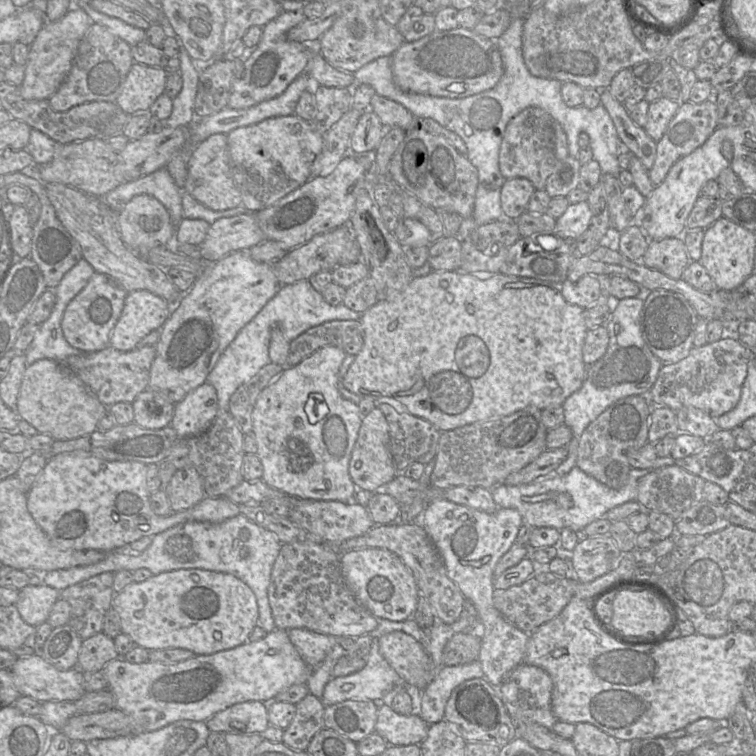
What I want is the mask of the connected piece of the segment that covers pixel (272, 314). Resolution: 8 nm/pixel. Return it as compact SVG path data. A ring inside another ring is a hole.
M308 279L281 285L275 296L238 332L207 376L206 382L213 385L217 391L219 412L228 411L230 397L238 387L247 383L263 366L270 363L269 343L271 330L275 326L279 326L287 341L291 342L314 326L332 320L359 320L361 314L343 303L330 305Z

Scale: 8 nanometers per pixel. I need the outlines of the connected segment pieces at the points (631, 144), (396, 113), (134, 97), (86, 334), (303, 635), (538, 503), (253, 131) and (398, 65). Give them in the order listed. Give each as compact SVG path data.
M608 89L597 90L600 91L600 103L609 113L619 139L628 148L629 153L635 155L642 165L650 170L656 158L657 142L646 133L643 127L633 122L623 104L617 101Z
M375 94L370 103L370 109L380 119L386 128L416 127L417 119L408 109L394 100Z
M134 62L115 103L128 115L147 112L164 93L167 76L164 68Z
M95 272L85 288L68 304L63 314L61 327L67 342L82 353L100 351L110 345L111 333L124 308L127 291L106 275Z
M292 628L288 636L302 659L313 669L319 666L336 644L335 637L304 628Z
M670 456L658 457L648 468L632 468L627 483L618 490L599 482L577 466L565 475L539 478L523 485L499 484L490 490L498 507L518 510L523 517L523 523L534 528L571 528L581 532L591 522L601 519L609 510L626 502L637 501L639 479L661 467L675 465L675 461Z
M296 115L265 119L257 124L239 127L227 134L233 179L241 192L242 204L256 213L279 201L312 178L312 165L321 153L323 137L309 121Z
M457 27L436 29L417 41L405 41L392 55L392 72L394 83L404 92L459 99L493 88L504 67L495 40Z

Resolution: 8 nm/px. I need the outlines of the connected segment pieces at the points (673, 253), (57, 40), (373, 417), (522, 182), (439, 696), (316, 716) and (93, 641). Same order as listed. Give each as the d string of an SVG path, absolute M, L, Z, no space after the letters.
M670 237L650 240L640 261L670 278L681 279L684 269L692 260L682 237Z
M71 9L63 17L53 22L46 22L29 46L25 64L25 76L20 85L21 95L26 100L49 100L66 79L72 67L78 46L91 23L86 12Z
M375 407L362 419L349 463L349 475L356 484L356 489L376 492L382 490L397 474L390 452L389 426L382 411Z
M526 178L506 179L500 194L503 217L517 219L525 213L535 190L532 182Z
M479 659L463 665L440 667L433 681L422 692L420 716L429 725L442 721L453 690L467 680L483 677Z
M310 693L295 706L294 718L284 729L282 742L294 750L305 751L313 736L324 728L325 706L321 699Z
M99 632L83 640L77 668L84 673L93 673L102 670L109 661L118 657L114 639Z

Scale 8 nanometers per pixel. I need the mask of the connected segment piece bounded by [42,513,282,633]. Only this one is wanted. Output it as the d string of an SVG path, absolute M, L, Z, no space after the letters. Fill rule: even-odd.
M242 513L220 523L208 521L188 521L177 524L154 536L147 549L133 553L129 548L114 550L101 561L67 569L59 569L42 574L43 583L62 591L74 584L104 572L116 573L120 570L135 571L146 568L153 575L179 569L204 569L236 576L246 583L257 599L258 623L267 633L276 629L268 598L271 573L282 543L277 536Z

